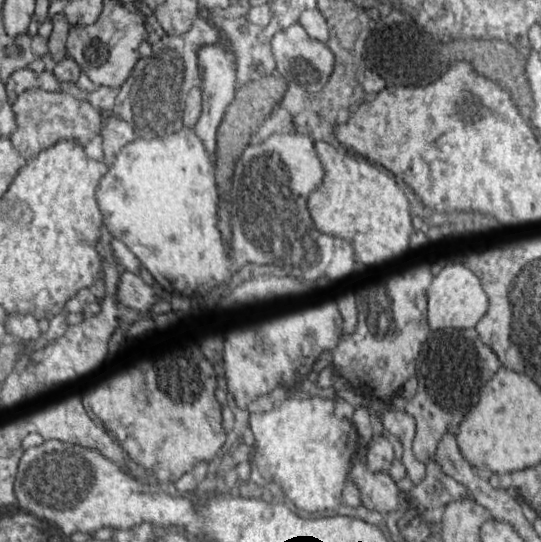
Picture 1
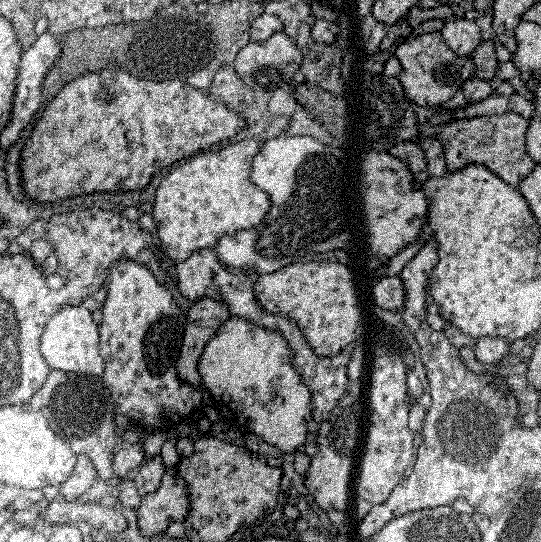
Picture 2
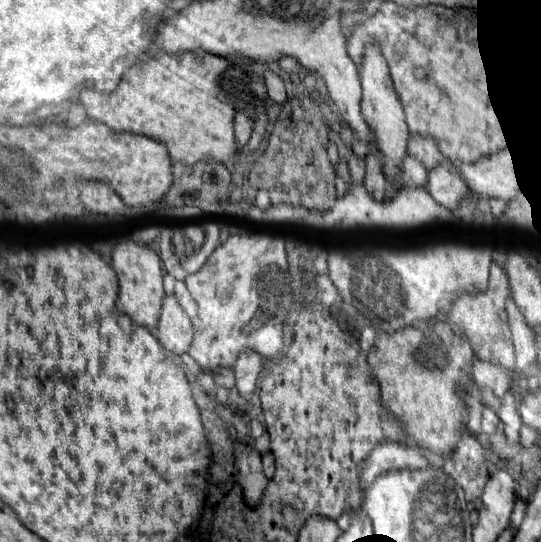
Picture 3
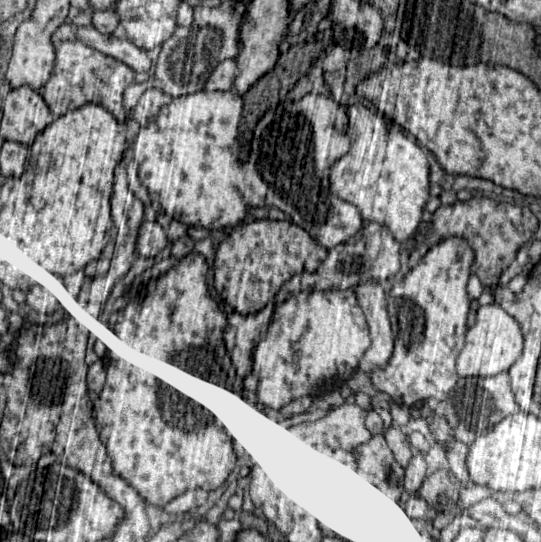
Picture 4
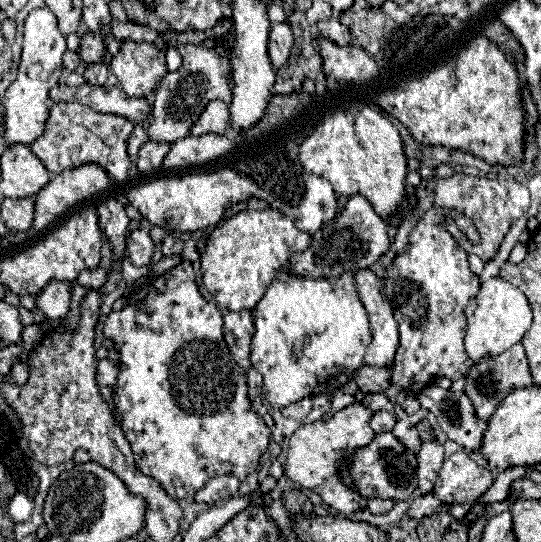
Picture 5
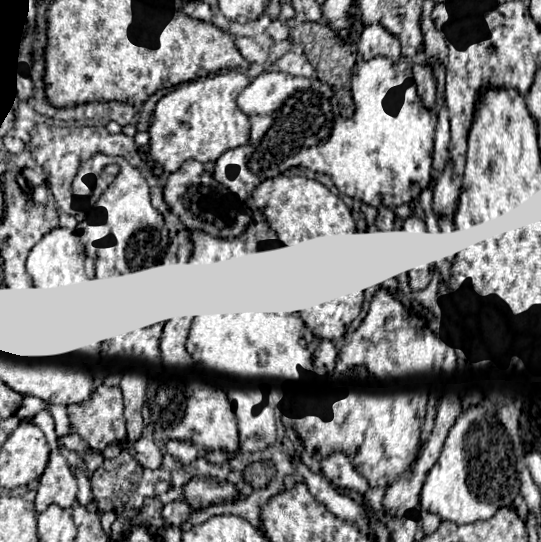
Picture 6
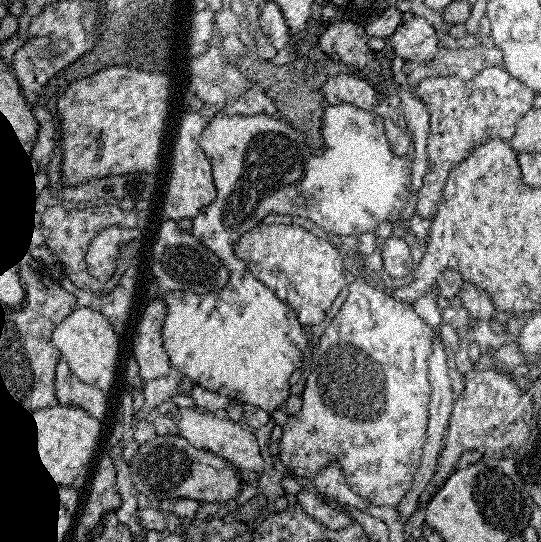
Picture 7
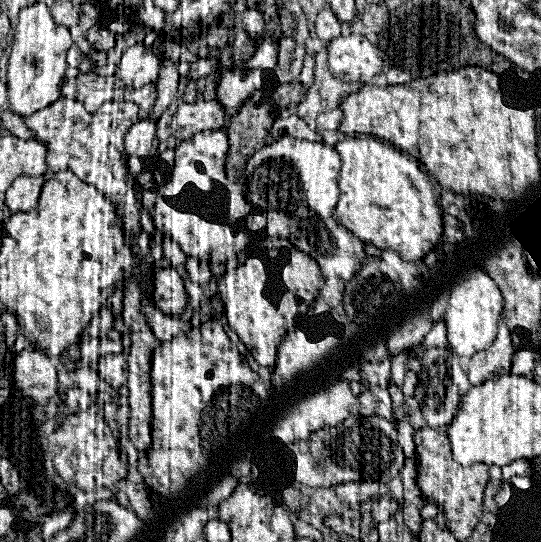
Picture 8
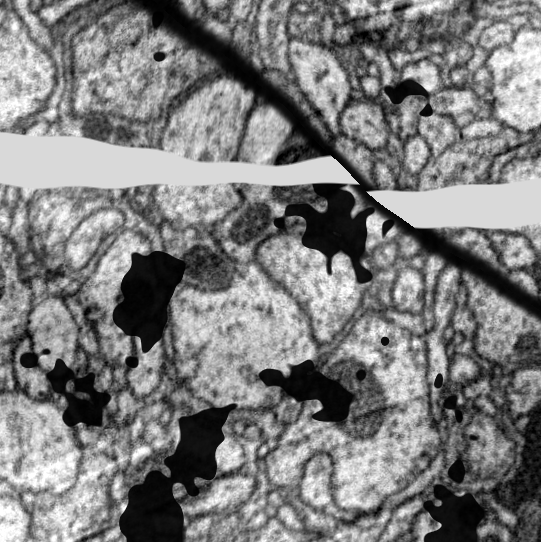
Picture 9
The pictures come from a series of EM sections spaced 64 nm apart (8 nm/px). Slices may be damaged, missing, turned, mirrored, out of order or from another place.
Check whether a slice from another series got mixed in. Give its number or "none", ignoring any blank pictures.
3

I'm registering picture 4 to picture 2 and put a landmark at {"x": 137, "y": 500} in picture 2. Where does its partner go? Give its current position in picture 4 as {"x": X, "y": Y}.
{"x": 410, "y": 479}

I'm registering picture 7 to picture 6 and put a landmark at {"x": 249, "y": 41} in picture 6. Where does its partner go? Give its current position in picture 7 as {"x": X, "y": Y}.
{"x": 196, "y": 76}

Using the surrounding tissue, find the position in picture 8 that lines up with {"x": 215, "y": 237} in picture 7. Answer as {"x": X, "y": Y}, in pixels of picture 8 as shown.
{"x": 343, "y": 260}

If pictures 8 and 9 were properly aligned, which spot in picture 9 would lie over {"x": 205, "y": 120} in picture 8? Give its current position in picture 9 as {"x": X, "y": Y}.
{"x": 351, "y": 122}

